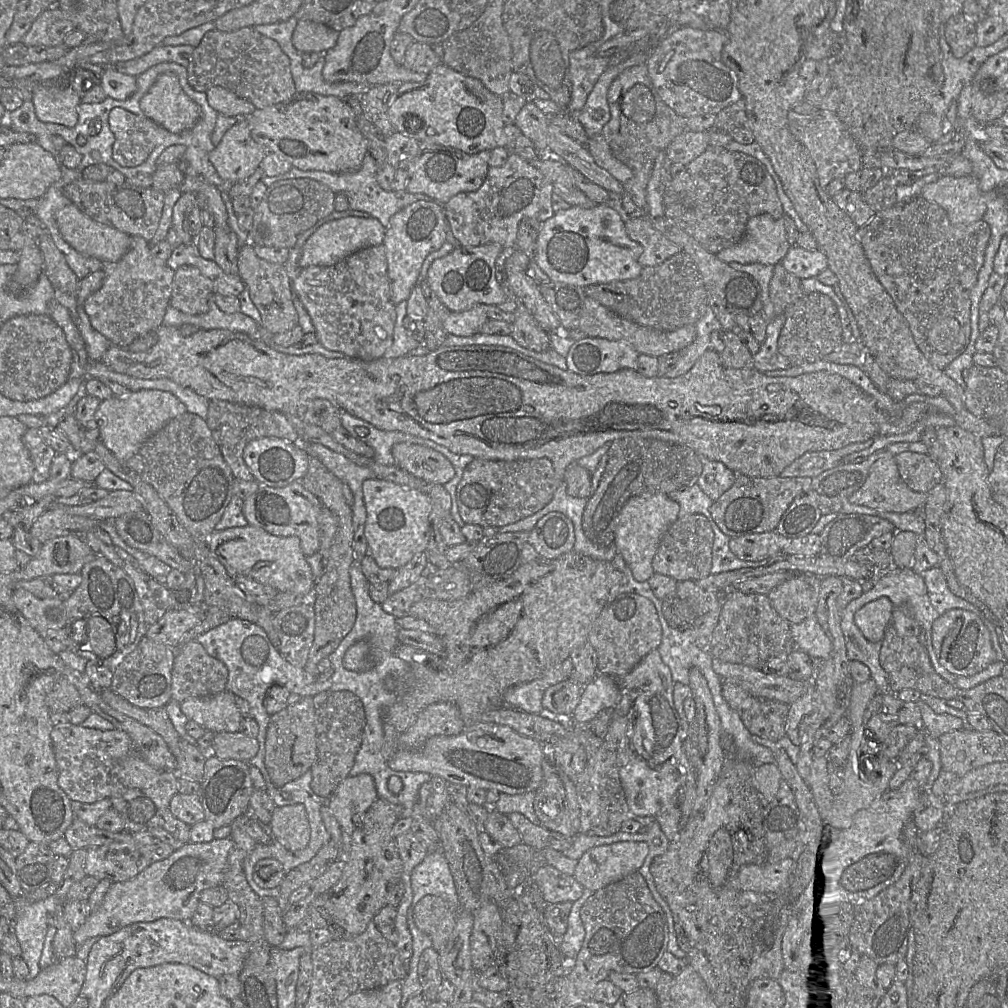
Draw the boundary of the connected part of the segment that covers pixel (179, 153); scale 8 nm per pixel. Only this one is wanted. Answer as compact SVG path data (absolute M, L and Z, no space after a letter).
M172 145L161 153L152 174L153 188L166 193L180 186L186 170L186 163L183 161L185 150L183 145Z

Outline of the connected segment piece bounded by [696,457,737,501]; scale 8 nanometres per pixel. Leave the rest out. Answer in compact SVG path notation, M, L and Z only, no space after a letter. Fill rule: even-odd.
M700 457L702 472L696 484L713 501L717 500L735 482L736 473L728 469L723 463ZM712 475L714 481L708 483L706 477Z

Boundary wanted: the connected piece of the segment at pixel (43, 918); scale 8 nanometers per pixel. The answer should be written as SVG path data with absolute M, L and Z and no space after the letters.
M21 894L13 902L15 935L21 948L21 957L29 969L29 977L33 979L41 970L39 960L48 929L47 918L57 910L59 898L54 894L44 900L31 902Z

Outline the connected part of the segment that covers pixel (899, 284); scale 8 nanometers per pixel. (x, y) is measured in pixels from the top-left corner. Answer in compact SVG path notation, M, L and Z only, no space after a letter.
M922 197L876 212L866 225L858 229L860 245L876 278L908 322L918 348L933 366L942 371L965 350L940 354L927 342L928 333L939 317L953 317L965 332L968 347L971 336L970 292L984 264L990 235L990 227L985 221L953 225L942 208Z

